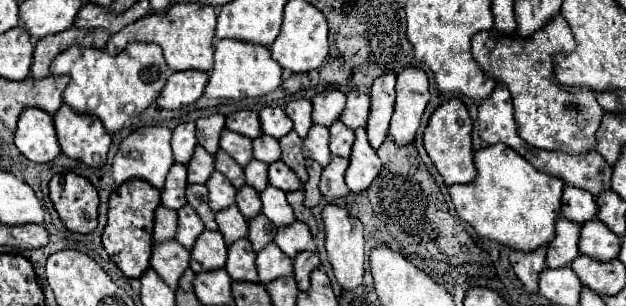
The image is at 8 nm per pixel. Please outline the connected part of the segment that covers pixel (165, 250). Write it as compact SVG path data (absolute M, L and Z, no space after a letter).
M165 240L153 244L153 254L149 260L151 268L163 278L163 282L175 290L183 270L189 268L189 250L175 240Z

